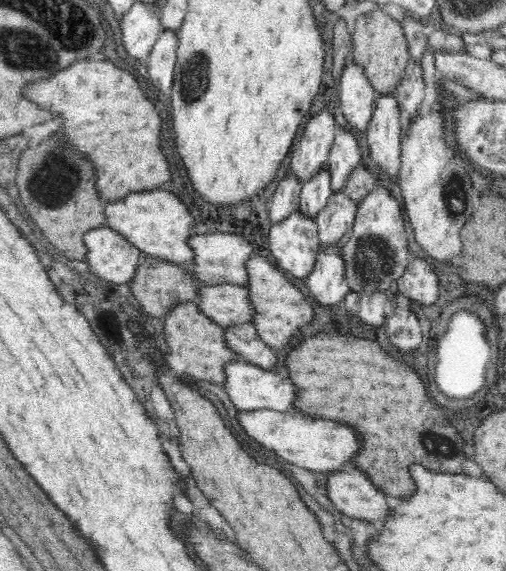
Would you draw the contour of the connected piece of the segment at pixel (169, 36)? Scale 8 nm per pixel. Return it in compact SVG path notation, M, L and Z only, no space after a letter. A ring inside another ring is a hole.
M161 31L147 60L147 74L161 94L170 94L177 60L178 36L173 31Z

